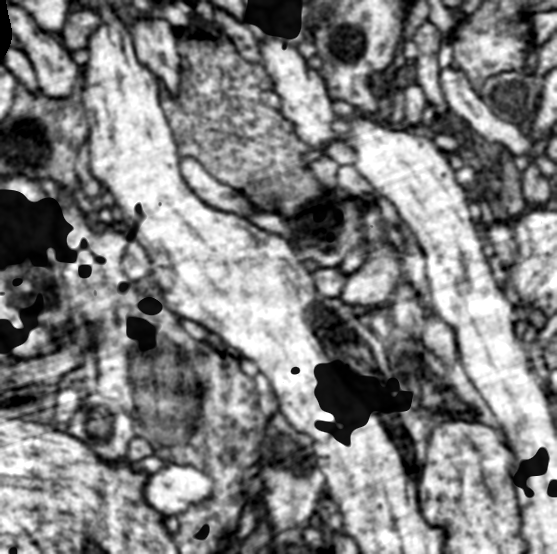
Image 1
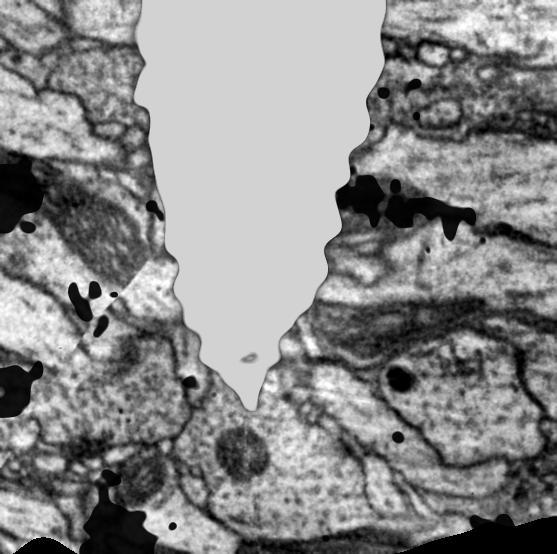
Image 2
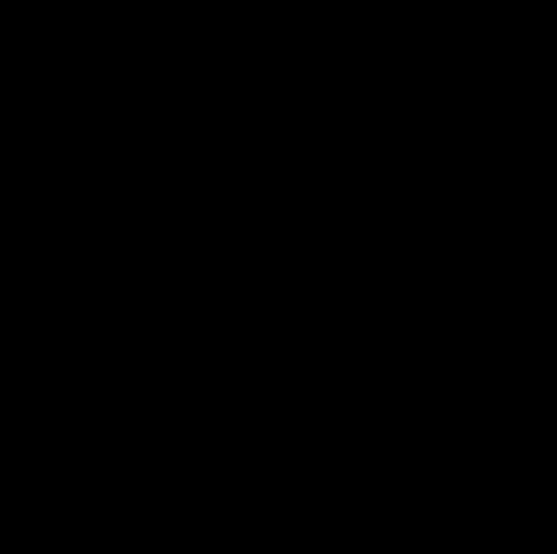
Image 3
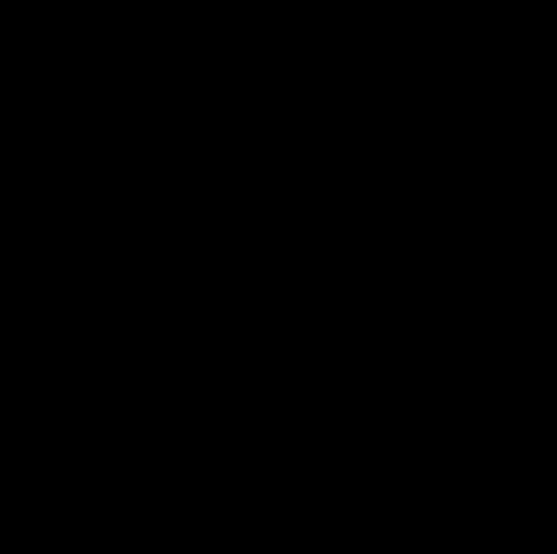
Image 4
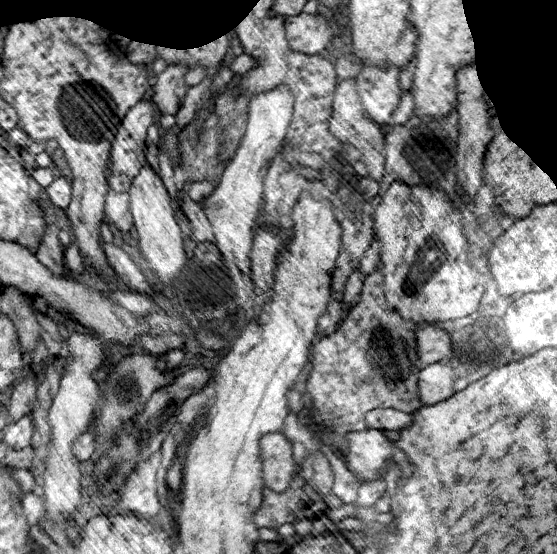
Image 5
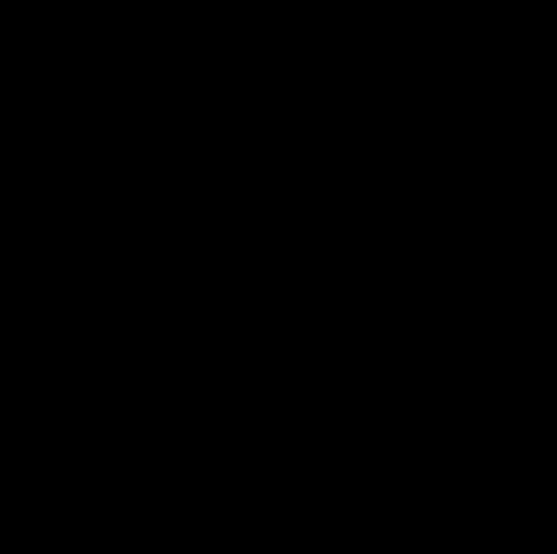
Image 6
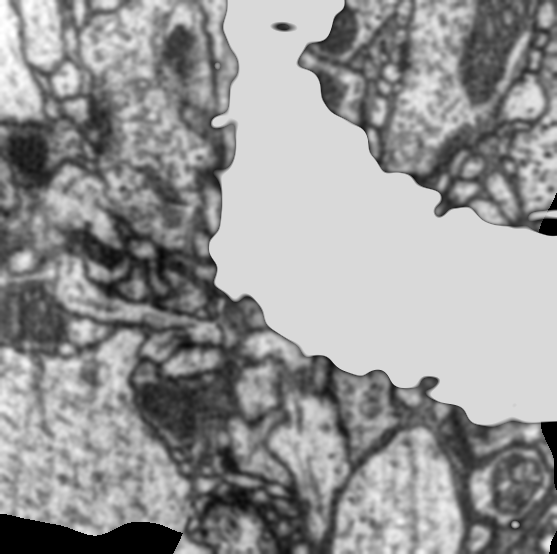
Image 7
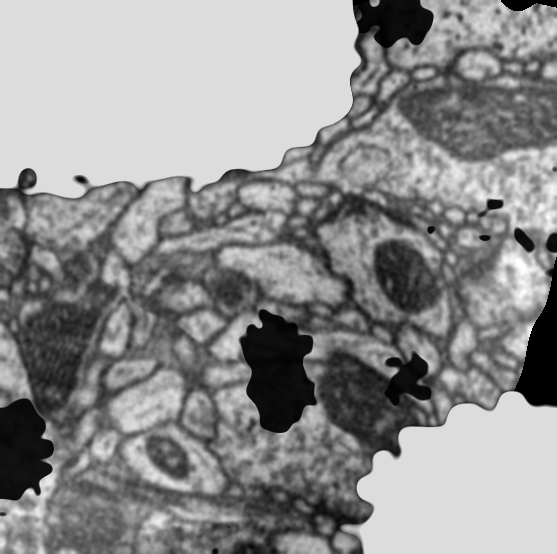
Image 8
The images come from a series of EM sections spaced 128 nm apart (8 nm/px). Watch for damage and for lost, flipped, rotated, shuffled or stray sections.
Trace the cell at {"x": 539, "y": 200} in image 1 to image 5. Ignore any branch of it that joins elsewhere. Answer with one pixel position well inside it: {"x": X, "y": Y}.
{"x": 12, "y": 303}

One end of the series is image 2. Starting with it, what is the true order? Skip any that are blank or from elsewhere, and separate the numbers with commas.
2, 1, 5, 7, 8

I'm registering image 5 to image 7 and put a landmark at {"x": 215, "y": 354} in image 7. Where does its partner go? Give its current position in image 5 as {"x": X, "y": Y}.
{"x": 294, "y": 408}

